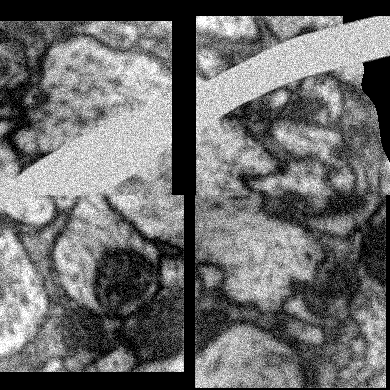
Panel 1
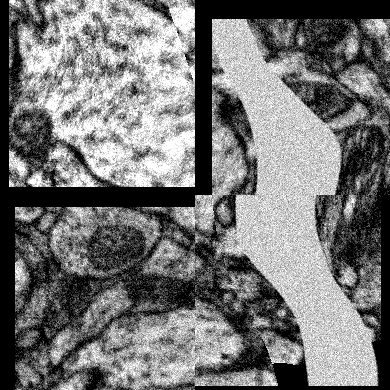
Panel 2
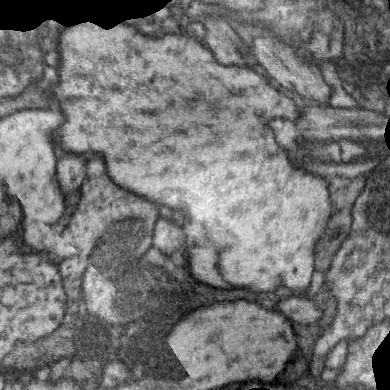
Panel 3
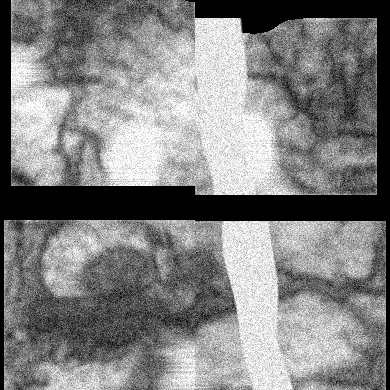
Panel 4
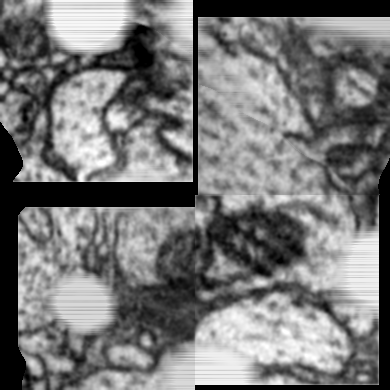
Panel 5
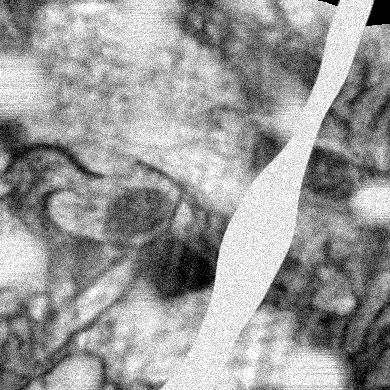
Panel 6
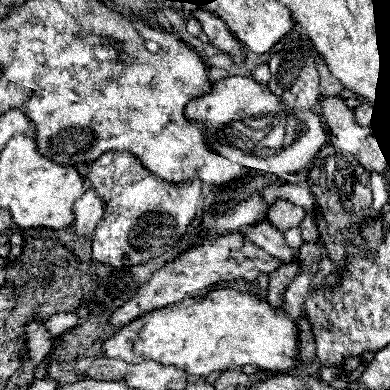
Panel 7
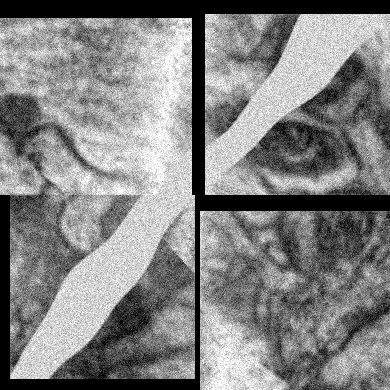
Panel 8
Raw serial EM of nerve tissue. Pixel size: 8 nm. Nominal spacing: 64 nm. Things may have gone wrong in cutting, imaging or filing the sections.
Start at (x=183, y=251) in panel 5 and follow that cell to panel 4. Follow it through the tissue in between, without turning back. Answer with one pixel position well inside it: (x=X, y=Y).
(x=109, y=253)

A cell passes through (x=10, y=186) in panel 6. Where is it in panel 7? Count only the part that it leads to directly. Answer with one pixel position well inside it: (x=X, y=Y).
(x=39, y=194)

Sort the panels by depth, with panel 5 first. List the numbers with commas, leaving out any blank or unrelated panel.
5, 4, 3, 1, 6, 2, 8, 7

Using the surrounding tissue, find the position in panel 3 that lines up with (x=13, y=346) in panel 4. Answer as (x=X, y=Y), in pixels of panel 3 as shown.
(x=64, y=367)

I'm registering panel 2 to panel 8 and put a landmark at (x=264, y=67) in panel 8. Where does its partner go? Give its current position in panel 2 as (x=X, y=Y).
(x=298, y=57)

